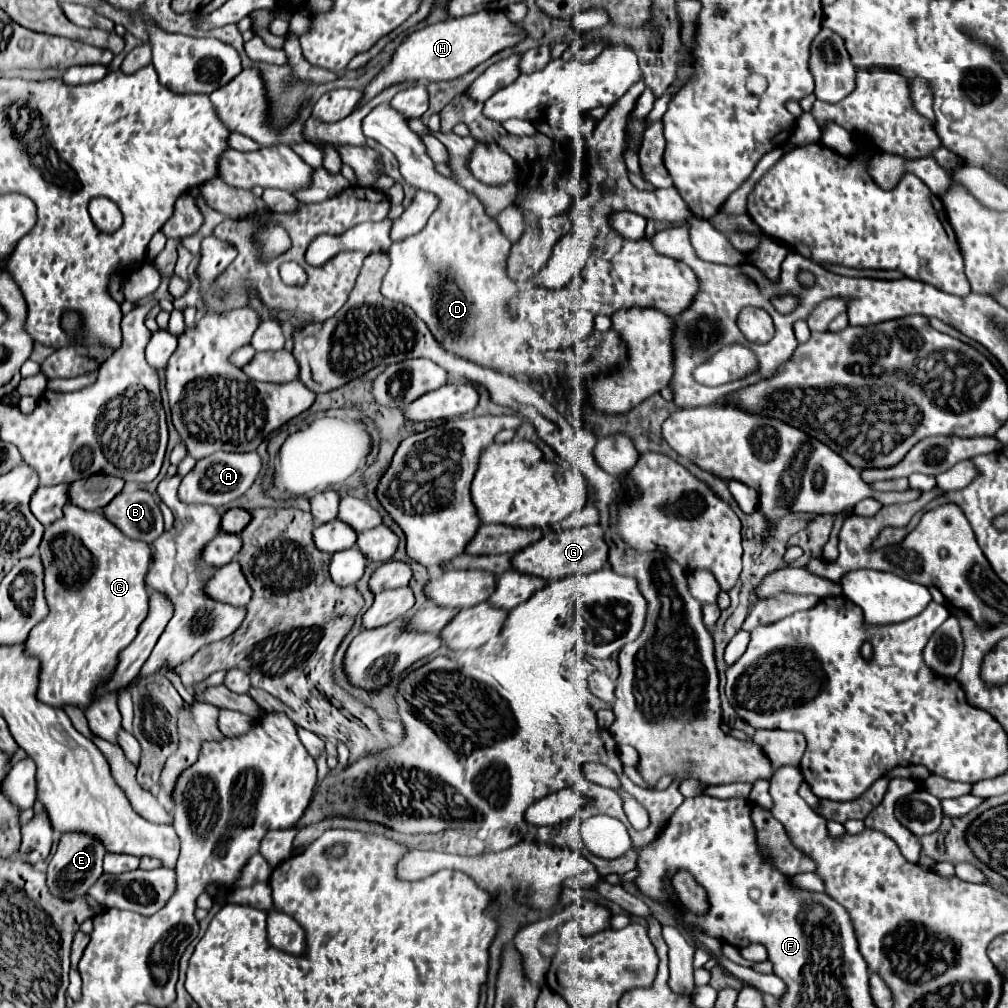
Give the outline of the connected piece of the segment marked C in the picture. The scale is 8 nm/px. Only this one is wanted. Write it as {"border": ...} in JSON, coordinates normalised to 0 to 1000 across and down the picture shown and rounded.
{"border":[[[67,501],[63,513],[46,523],[44,537],[40,539],[40,553],[44,557],[44,580],[50,608],[30,626],[26,636],[26,648],[38,652],[42,658],[38,693],[52,701],[71,697],[85,703],[91,697],[93,682],[111,668],[119,644],[133,636],[139,618],[147,610],[143,572],[151,559],[151,545],[143,537],[125,533],[101,507],[83,507],[75,501]]]}

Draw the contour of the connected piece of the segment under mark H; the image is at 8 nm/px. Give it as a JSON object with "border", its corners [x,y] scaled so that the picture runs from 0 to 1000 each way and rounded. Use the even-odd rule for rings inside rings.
{"border":[[[476,11],[470,15],[462,15],[462,17],[454,17],[454,19],[442,19],[438,23],[433,25],[425,25],[417,31],[411,31],[391,53],[389,61],[385,66],[381,66],[381,70],[363,86],[361,90],[361,102],[365,102],[373,92],[377,92],[379,88],[391,84],[391,82],[403,82],[403,80],[446,80],[452,76],[462,74],[464,70],[468,70],[472,64],[480,63],[482,59],[486,59],[488,55],[514,45],[520,39],[520,31],[508,23],[500,13],[492,13],[492,21],[490,21],[490,13],[488,11]]]}

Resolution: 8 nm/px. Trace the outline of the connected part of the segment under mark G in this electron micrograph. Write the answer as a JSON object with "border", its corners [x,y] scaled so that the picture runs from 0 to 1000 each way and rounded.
{"border":[[[595,521],[575,523],[575,525],[563,525],[556,529],[544,529],[530,541],[524,541],[520,547],[510,551],[510,564],[538,572],[542,576],[546,574],[558,574],[569,568],[589,568],[603,561],[603,541],[599,537],[599,527]]]}

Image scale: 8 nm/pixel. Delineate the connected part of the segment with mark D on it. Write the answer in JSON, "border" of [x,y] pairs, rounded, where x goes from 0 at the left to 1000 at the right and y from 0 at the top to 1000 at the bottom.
{"border":[[[385,102],[375,104],[359,120],[359,130],[363,136],[373,138],[377,144],[381,144],[391,152],[391,156],[397,162],[397,172],[405,184],[431,191],[437,199],[433,209],[427,213],[423,225],[415,233],[403,235],[401,239],[393,239],[385,247],[387,267],[379,279],[377,287],[379,293],[391,301],[409,305],[411,311],[425,322],[431,336],[452,354],[460,354],[468,360],[490,366],[494,370],[502,370],[506,374],[522,374],[538,378],[544,388],[552,388],[560,374],[560,364],[554,358],[542,356],[538,350],[530,350],[530,346],[524,342],[524,338],[530,334],[530,324],[524,318],[514,316],[508,309],[508,301],[512,299],[518,287],[502,271],[502,257],[506,253],[508,241],[500,235],[494,221],[482,213],[480,203],[470,191],[462,189],[450,178],[444,178],[433,170],[431,160],[423,152],[423,144],[405,126],[401,114],[393,112]]]}

